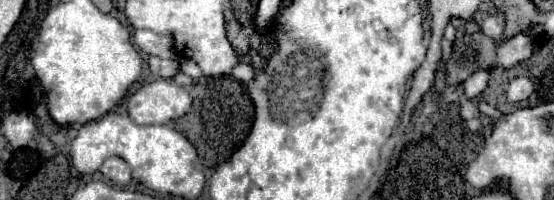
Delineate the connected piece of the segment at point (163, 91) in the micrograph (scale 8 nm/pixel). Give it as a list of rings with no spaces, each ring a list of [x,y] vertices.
[[[156,79],[128,97],[128,113],[138,125],[168,123],[184,117],[190,107],[190,93],[170,79]]]

